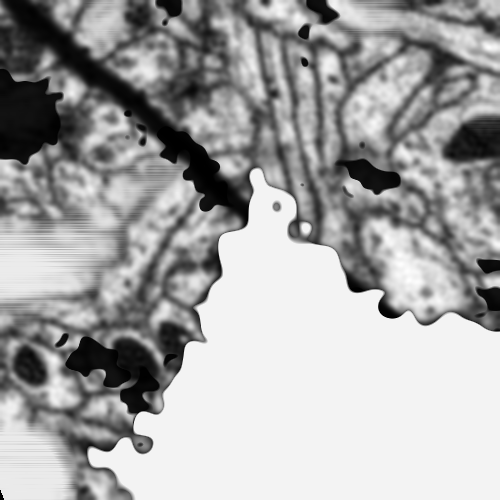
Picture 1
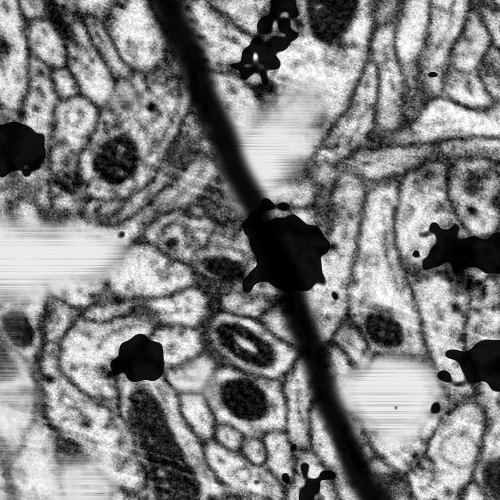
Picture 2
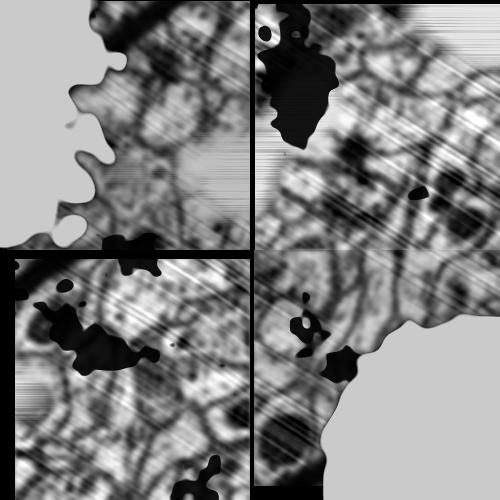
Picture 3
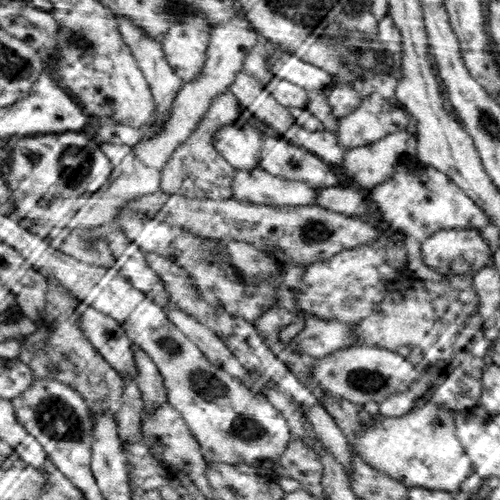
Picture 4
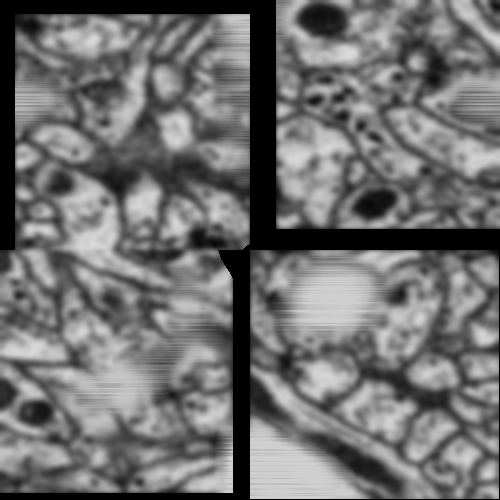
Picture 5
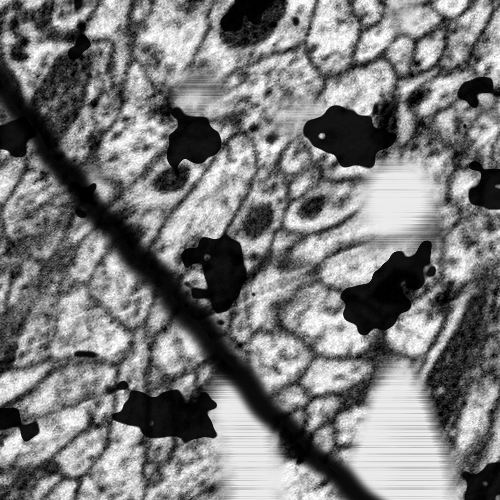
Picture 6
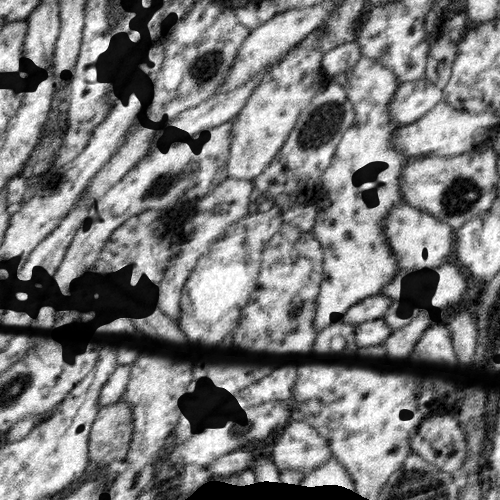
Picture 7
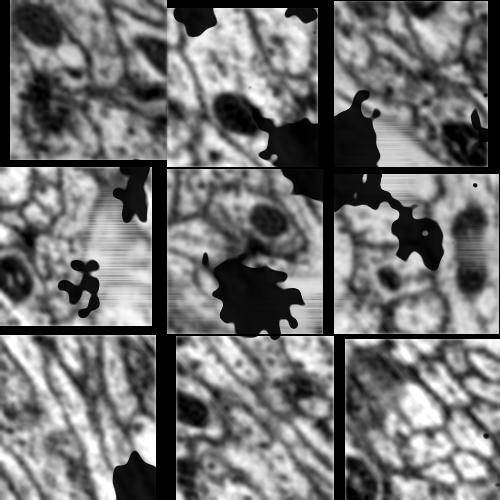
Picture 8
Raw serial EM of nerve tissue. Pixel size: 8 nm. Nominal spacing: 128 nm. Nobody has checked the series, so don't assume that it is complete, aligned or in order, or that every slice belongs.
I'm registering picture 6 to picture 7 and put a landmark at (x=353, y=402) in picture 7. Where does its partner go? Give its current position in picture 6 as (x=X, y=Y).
(x=322, y=493)

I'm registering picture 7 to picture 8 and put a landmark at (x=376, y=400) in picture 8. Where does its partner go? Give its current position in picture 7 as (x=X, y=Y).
(x=487, y=342)

